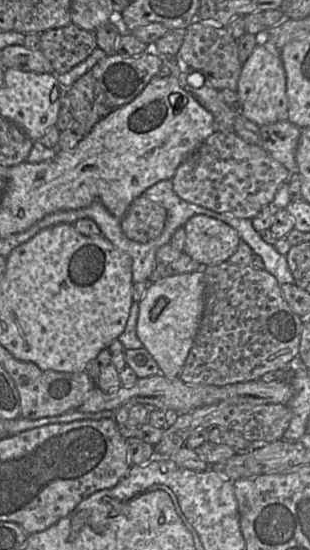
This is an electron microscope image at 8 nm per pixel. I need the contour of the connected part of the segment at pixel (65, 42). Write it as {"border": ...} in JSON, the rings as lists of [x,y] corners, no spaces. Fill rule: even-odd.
{"border":[[[73,23],[42,32],[40,43],[40,49],[55,75],[70,71],[97,48],[95,32],[81,29]]]}

